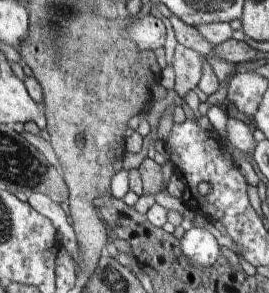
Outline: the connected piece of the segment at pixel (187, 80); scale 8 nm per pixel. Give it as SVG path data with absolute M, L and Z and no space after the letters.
M177 44L172 66L175 68L177 77L174 90L183 100L189 90L194 90L199 85L199 80L203 76L203 57L195 50Z

